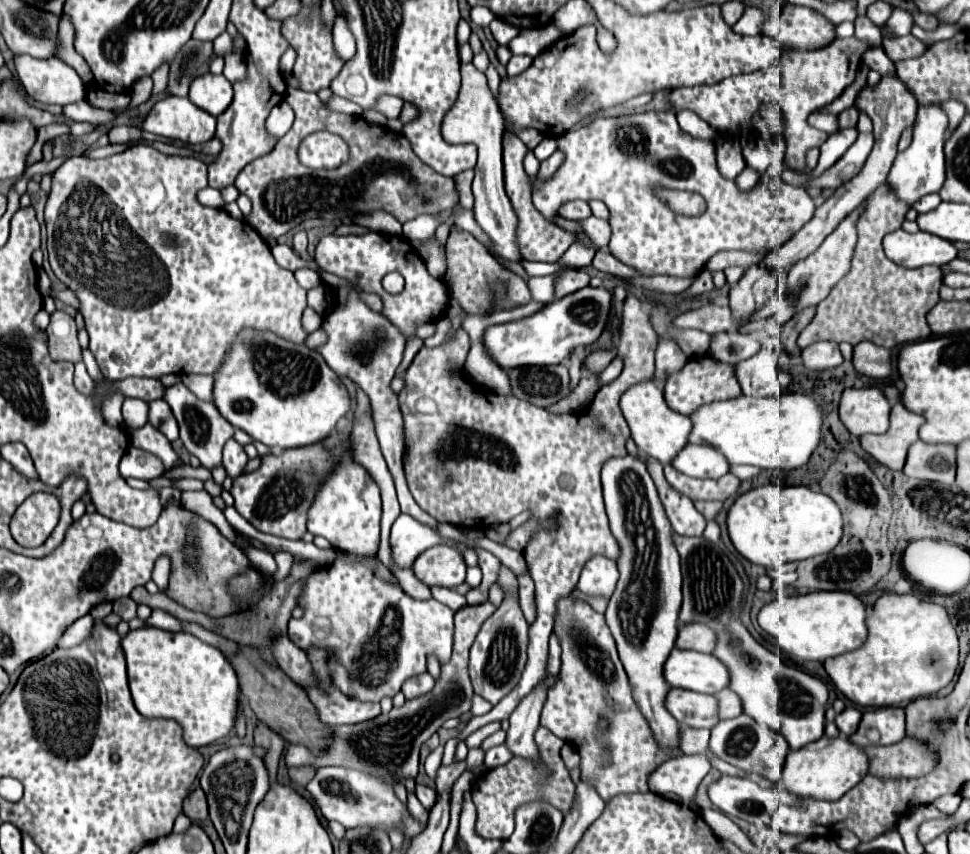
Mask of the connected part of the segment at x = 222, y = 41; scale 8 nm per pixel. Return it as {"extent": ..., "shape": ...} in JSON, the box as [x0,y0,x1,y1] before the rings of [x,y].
{"extent":[214,31,232,55],"shape":[[[224,31],[216,41],[214,41],[214,53],[216,55],[224,55],[224,53],[230,53],[232,51],[232,37],[228,31]]]}

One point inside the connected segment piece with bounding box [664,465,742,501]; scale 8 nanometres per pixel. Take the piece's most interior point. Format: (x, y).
(720, 489)

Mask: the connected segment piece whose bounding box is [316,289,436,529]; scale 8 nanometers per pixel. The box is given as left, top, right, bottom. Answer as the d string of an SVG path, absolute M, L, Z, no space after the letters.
M352 289L348 293L348 299L344 305L334 307L326 313L324 321L322 321L322 329L326 331L328 339L324 345L320 345L316 351L324 357L324 361L328 363L328 367L340 375L340 377L348 377L352 379L368 397L372 403L372 411L374 411L374 425L376 425L376 435L380 441L380 449L382 455L388 463L388 469L394 477L396 483L396 491L398 491L398 501L400 501L400 509L402 513L414 515L420 523L426 523L430 527L436 529L436 521L424 513L414 501L412 495L406 487L406 479L404 479L404 469L402 469L402 455L404 455L404 443L402 443L402 415L398 409L398 399L396 393L390 389L390 381L398 369L398 365L402 363L404 357L404 349L406 349L406 341L408 337L398 331L396 325L390 323L388 317L384 317L382 313L372 311L362 299L360 293L356 289Z

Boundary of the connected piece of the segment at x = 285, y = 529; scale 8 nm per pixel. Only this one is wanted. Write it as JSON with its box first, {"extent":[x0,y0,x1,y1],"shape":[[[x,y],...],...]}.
{"extent":[230,443,348,539],"shape":[[[322,443],[286,449],[280,455],[266,455],[260,469],[234,481],[230,493],[234,497],[236,511],[258,531],[286,539],[300,539],[306,533],[306,511],[310,501],[314,499],[318,485],[330,471],[336,457],[348,457],[348,453],[326,451]]]}

